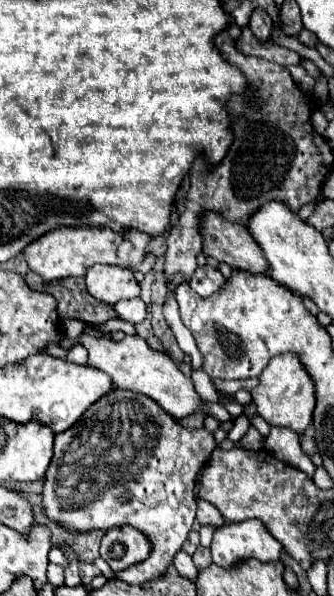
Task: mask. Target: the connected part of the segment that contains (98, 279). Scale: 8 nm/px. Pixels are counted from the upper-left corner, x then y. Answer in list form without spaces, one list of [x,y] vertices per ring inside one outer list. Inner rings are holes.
[[[93,265],[87,271],[87,289],[89,293],[109,305],[115,305],[121,299],[139,297],[139,283],[133,277],[133,271],[117,265]]]

